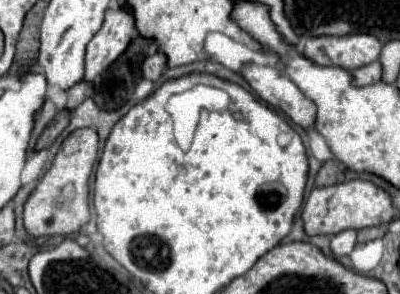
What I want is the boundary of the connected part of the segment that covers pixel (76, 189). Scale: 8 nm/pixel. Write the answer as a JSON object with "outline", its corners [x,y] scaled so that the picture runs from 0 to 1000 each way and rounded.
{"outline":[[[190,439],[160,473],[153,503],[130,548],[130,568],[110,588],[60,697],[60,765],[80,806],[190,793],[225,738],[220,609],[245,534],[245,459],[235,439]]]}

